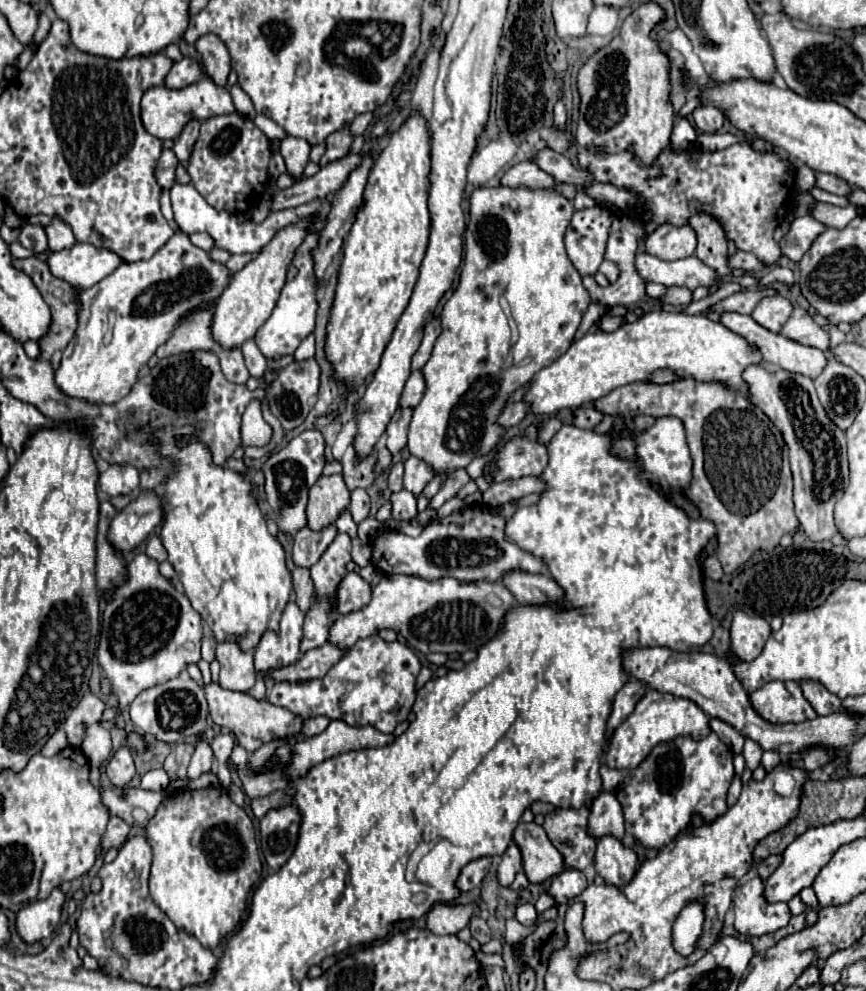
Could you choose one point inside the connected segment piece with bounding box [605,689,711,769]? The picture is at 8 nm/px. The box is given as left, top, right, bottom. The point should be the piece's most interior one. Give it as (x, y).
(658, 717)

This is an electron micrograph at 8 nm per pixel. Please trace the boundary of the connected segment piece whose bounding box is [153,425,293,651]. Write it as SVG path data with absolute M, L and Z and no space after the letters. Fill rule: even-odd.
M165 427L153 433L159 439L161 455L173 457L177 467L171 469L171 477L165 485L165 501L171 511L165 513L165 527L161 529L161 541L165 537L165 549L175 573L189 597L193 609L209 625L213 639L223 641L223 635L237 641L241 651L253 651L261 641L265 631L277 633L283 609L291 595L291 575L285 565L285 551L281 543L267 531L263 513L255 503L255 487L247 483L243 475L231 471L229 467L217 467L211 463L211 453L205 445L191 441L189 433L193 427ZM175 433L183 433L185 439L181 447L175 441Z

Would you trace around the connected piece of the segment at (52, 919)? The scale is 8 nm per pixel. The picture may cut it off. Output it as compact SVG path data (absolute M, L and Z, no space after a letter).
M53 889L43 901L31 901L17 913L17 931L25 943L35 943L51 937L53 929L59 925L65 895L61 889Z

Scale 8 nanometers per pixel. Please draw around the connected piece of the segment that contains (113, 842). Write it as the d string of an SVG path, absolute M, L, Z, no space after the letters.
M113 815L113 817L109 819L109 823L107 823L107 829L105 829L103 839L101 839L103 851L107 851L107 849L111 849L111 847L119 849L119 847L125 843L129 831L131 831L131 827L129 827L123 819L119 819L119 817Z

